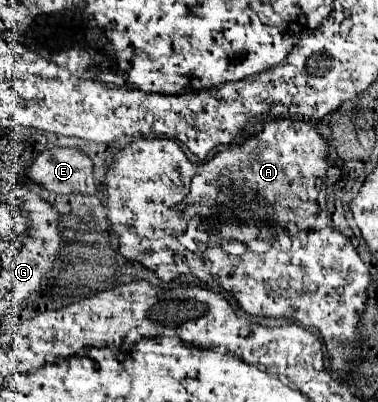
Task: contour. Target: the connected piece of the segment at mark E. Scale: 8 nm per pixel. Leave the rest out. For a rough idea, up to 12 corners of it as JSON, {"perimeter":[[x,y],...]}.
{"perimeter":[[52,148],[26,178],[54,194],[94,194],[92,160]]}

